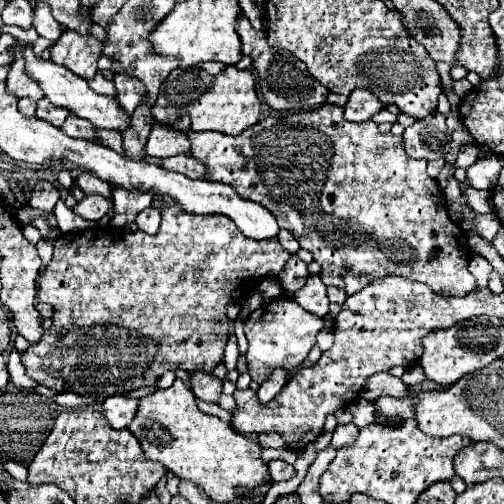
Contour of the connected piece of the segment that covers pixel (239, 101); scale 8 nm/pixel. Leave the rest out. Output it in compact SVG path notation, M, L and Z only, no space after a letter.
M204 62L188 68L174 70L162 84L156 104L152 106L152 118L160 124L174 124L182 116L190 116L190 128L194 132L222 132L238 136L260 120L262 104L256 96L254 76L248 70L226 66L220 62Z

